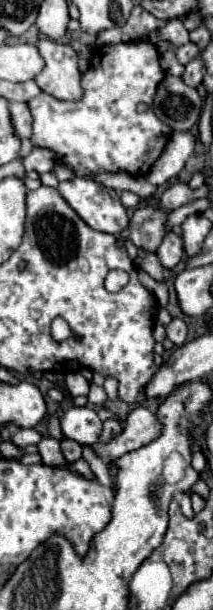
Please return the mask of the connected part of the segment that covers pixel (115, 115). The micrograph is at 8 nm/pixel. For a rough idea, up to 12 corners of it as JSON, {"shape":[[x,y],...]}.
{"shape":[[149,41],[103,45],[83,99],[29,101],[75,175],[145,175],[171,127]]}

